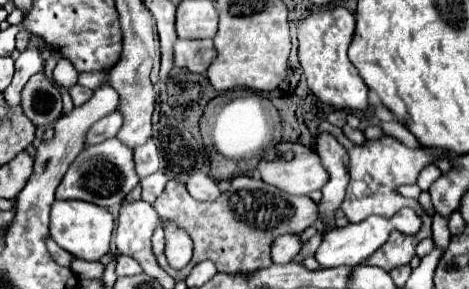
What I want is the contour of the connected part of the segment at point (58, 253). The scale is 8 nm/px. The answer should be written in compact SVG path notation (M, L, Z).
M47 238L47 248L49 248L49 252L53 254L53 260L55 262L59 262L61 266L71 266L71 262L73 262L73 256L67 252L67 250L63 250L61 246L57 246L51 238Z

